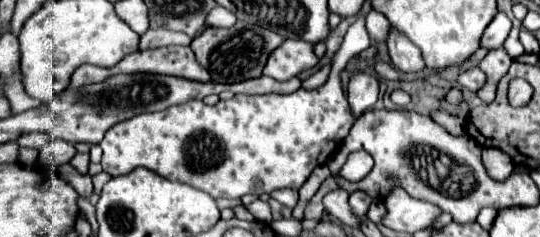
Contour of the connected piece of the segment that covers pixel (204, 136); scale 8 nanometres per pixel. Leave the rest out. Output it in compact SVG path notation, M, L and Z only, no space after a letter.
M364 16L358 18L352 26L356 30L348 30L344 42L334 58L332 72L328 80L314 90L296 90L292 94L264 94L264 96L248 96L236 94L230 100L220 100L214 106L206 106L204 102L192 100L186 104L170 106L162 112L152 114L138 114L128 120L114 124L102 138L100 148L104 150L102 168L112 176L128 174L138 166L144 166L164 178L178 180L190 184L198 190L208 192L212 198L242 198L246 194L270 194L280 188L294 188L298 190L310 172L320 164L320 156L324 154L324 162L330 160L338 144L346 138L348 130L354 124L354 118L348 112L348 102L342 90L340 74L346 68L348 60L370 46Z

